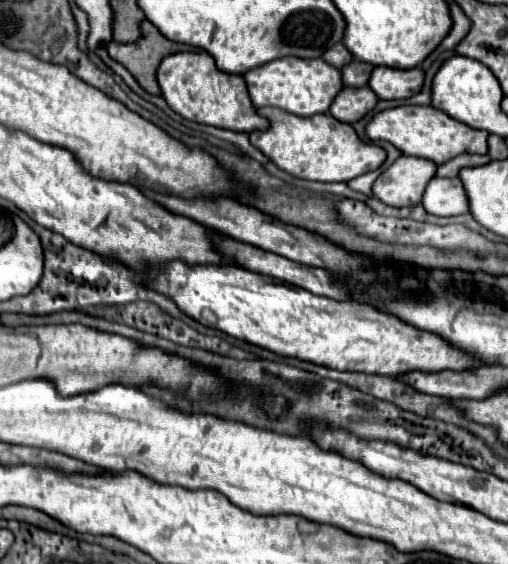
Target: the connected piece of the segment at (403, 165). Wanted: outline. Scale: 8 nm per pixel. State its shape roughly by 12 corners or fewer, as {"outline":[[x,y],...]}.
{"outline":[[401,156],[373,184],[389,206],[417,206],[437,164]]}

